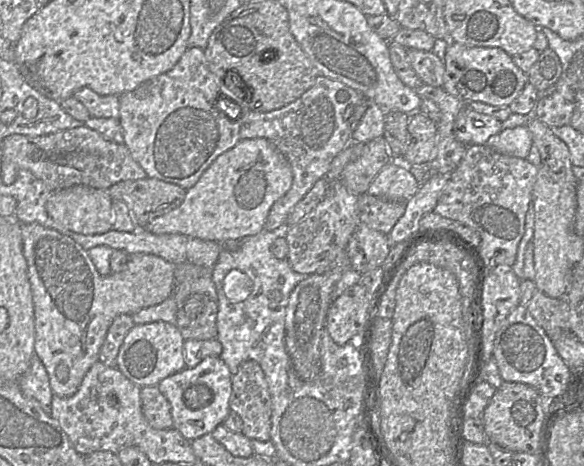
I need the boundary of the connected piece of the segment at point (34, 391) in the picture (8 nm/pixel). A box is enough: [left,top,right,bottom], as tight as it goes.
[18,355,53,415]

